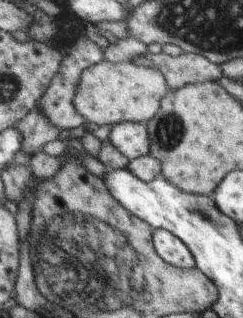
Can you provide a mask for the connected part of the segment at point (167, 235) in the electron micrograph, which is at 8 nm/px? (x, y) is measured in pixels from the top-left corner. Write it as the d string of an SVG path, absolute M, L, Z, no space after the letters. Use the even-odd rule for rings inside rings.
M153 229L152 244L159 257L168 264L184 270L196 267L189 248L175 234L164 229Z

